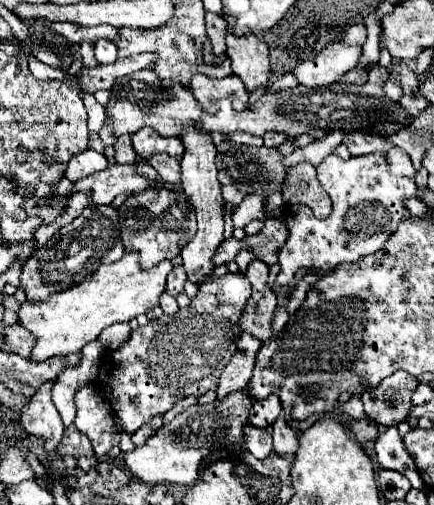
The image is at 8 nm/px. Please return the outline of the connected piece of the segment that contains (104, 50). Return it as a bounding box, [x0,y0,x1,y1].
[96,38,116,64]

